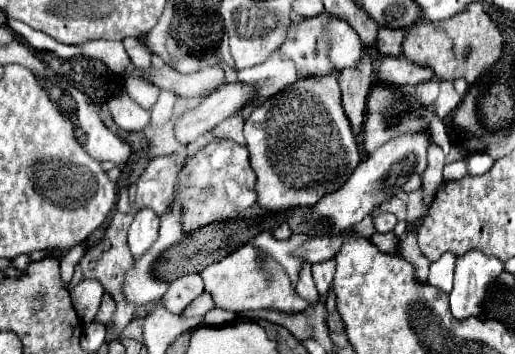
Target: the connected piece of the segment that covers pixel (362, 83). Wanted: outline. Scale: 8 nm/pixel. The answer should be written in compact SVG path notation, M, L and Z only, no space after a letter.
M363 49L363 57L359 62L359 69L343 69L341 71L341 87L343 87L343 109L349 117L353 127L353 135L357 145L361 145L363 137L363 121L365 121L365 103L369 89L375 81L372 68L371 54L368 49Z

